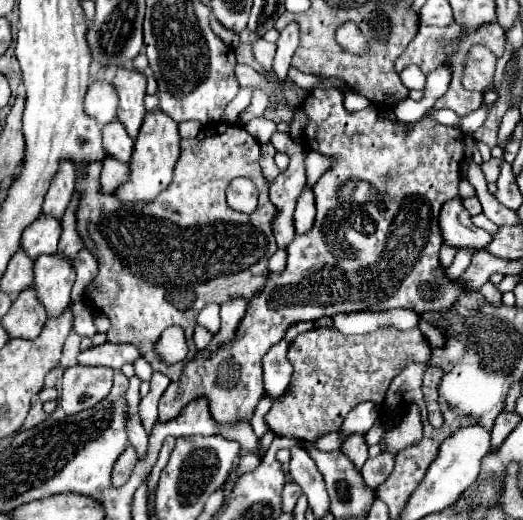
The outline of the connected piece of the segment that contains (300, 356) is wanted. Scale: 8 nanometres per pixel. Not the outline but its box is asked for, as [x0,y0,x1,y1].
[265,328,443,442]

